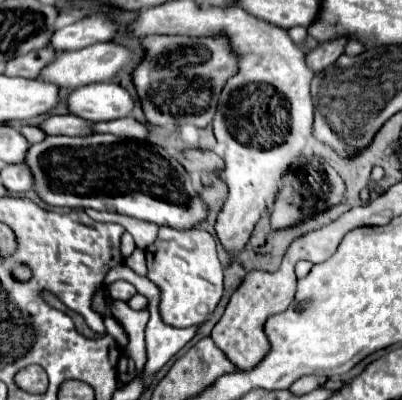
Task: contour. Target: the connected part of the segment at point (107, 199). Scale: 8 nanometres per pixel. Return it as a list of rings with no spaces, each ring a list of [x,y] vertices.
[[[113,134],[93,136],[47,136],[33,144],[25,154],[25,164],[33,176],[33,188],[37,196],[55,208],[93,208],[135,216],[139,220],[155,222],[171,228],[193,228],[207,216],[207,206],[195,196],[193,182],[179,162],[169,162],[155,154],[155,150],[141,140],[115,138]]]

